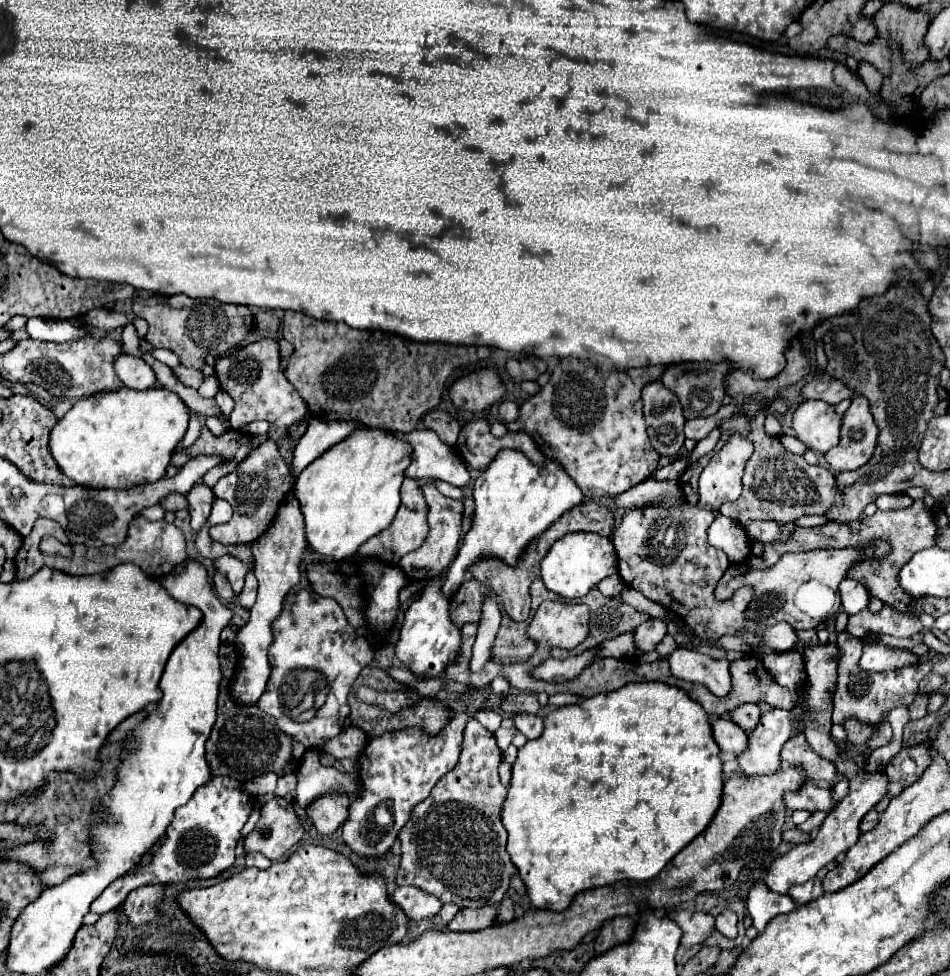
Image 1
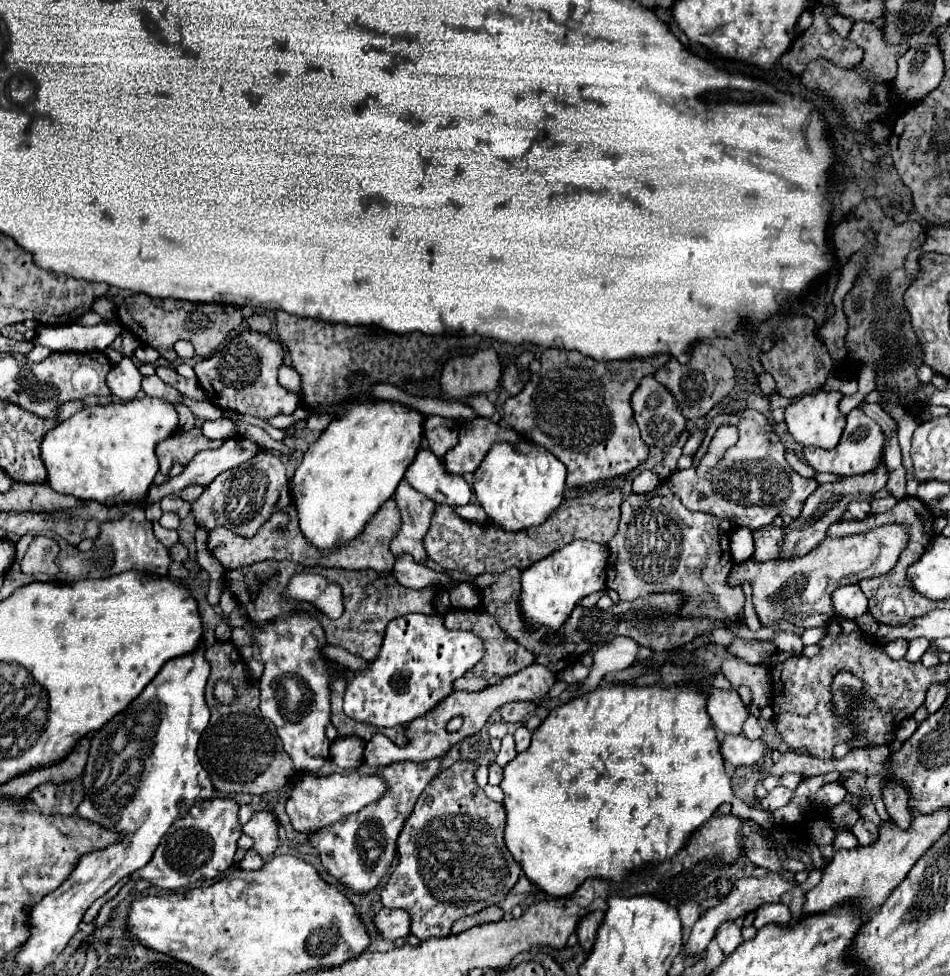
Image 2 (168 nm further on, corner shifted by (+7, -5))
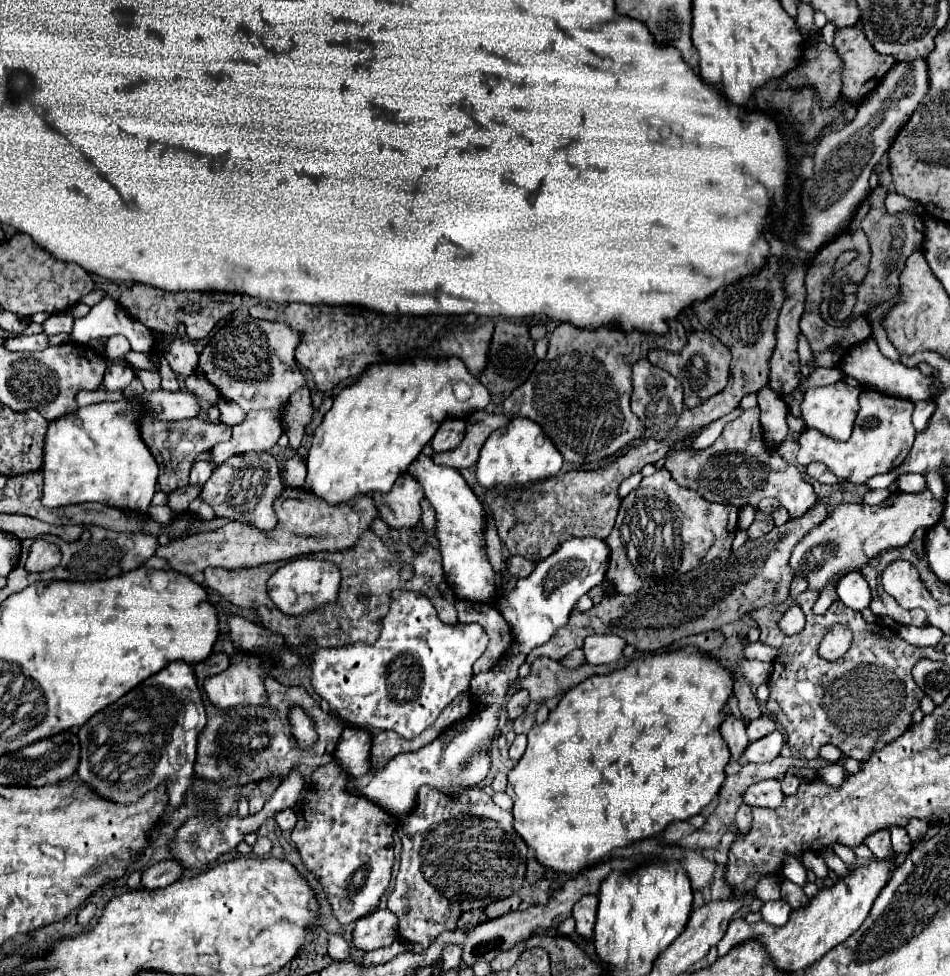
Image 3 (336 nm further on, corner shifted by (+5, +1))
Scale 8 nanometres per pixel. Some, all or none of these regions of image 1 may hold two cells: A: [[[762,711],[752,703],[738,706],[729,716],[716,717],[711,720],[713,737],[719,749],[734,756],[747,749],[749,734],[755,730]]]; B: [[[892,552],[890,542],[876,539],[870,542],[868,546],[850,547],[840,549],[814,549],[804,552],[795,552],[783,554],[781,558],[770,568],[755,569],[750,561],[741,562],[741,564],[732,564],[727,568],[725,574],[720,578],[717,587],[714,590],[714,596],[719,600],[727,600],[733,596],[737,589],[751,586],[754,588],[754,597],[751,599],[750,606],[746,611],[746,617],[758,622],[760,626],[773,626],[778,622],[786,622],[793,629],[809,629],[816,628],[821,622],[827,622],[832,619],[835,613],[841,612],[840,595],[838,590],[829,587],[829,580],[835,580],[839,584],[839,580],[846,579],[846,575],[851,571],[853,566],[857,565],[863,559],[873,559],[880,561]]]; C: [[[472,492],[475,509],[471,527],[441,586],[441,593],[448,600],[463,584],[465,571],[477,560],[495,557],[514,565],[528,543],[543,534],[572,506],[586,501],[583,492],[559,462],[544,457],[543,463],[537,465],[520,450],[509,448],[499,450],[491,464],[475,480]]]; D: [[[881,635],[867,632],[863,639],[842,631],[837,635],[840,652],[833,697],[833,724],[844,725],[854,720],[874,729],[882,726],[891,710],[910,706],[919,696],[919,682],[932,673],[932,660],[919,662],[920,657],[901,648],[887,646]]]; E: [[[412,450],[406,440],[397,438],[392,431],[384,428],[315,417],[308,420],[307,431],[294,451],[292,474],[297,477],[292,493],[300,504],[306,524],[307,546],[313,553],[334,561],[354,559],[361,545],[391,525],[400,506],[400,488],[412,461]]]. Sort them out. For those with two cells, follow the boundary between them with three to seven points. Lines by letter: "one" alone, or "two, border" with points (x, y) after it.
A: two, border (729, 716), (730, 719), (749, 733)
B: one
C: one
D: two, border (862, 639), (862, 652), (858, 665), (863, 670), (892, 670), (919, 662)
E: two, border (361, 426), (331, 445), (296, 475)

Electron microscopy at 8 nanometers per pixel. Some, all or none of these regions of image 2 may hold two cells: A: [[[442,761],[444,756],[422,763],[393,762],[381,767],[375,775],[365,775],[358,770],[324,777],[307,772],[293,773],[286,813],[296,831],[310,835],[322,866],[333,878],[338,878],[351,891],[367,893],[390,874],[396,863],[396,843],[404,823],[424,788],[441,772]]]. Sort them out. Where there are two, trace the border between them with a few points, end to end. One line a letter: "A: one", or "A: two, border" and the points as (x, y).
A: two, border (376, 775), (386, 784), (380, 798), (310, 835)

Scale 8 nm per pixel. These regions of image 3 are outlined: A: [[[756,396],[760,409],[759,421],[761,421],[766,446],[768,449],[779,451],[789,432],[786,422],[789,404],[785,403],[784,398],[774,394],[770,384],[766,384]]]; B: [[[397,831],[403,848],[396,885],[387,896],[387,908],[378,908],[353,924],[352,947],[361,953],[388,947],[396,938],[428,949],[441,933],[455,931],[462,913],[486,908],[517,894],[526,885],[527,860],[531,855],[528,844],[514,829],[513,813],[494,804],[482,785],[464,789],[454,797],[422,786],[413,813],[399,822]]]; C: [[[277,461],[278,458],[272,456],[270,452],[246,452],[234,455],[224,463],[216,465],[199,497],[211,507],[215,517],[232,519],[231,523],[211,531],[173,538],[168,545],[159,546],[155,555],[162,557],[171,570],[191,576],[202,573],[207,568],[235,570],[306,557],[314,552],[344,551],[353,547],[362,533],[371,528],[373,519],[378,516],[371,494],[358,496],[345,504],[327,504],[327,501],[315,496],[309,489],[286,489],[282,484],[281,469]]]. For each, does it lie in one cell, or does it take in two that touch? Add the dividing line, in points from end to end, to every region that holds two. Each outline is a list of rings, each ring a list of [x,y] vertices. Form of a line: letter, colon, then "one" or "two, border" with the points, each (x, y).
A: one
B: two, border (387, 908), (397, 918), (397, 937)
C: two, border (286, 489), (273, 501), (276, 523), (269, 530), (262, 530), (240, 520), (232, 521)

